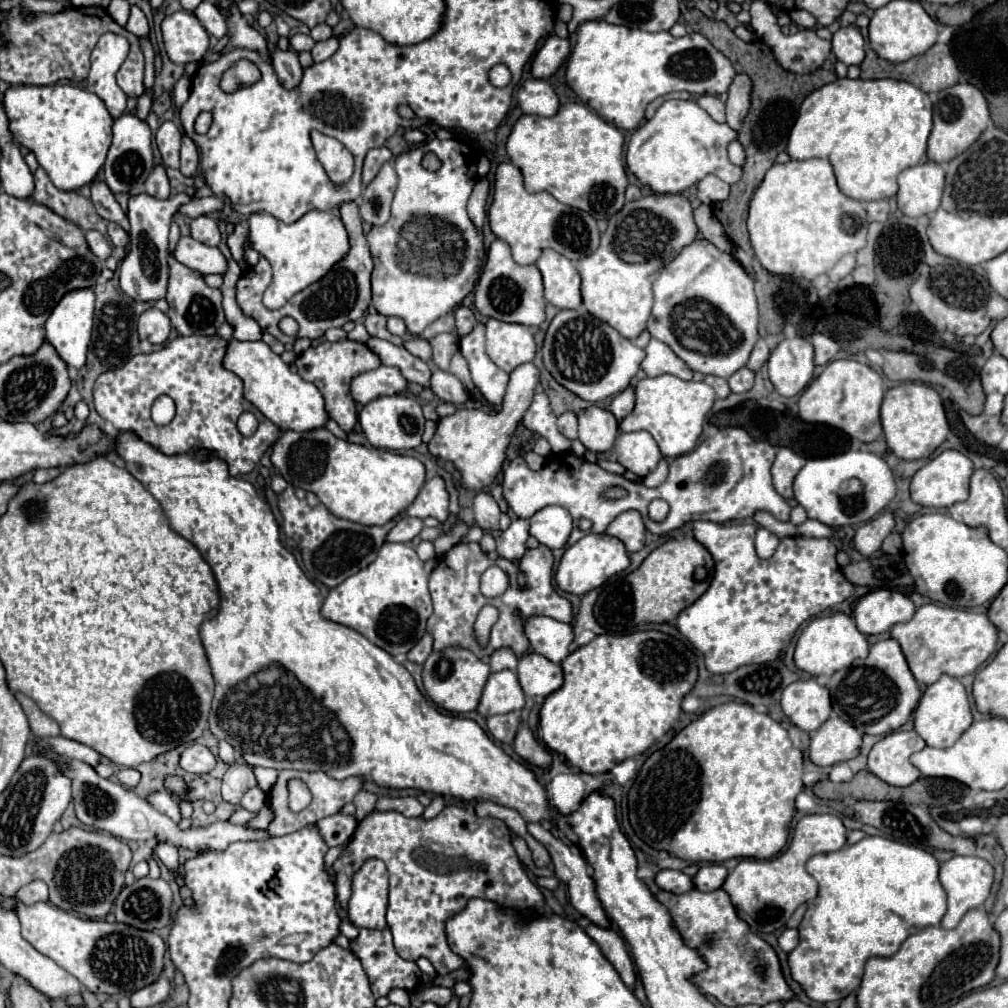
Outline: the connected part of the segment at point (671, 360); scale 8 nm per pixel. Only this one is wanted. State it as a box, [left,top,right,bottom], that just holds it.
[642,339,692,381]

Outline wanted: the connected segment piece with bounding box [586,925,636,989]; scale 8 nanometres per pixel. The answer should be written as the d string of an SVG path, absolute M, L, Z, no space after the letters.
M590 925L586 929L586 933L598 943L600 951L604 953L604 957L614 965L614 969L618 971L618 975L622 977L622 981L632 989L636 983L636 973L634 973L634 963L624 947L624 941L620 939L620 935L612 929L602 929L596 925Z

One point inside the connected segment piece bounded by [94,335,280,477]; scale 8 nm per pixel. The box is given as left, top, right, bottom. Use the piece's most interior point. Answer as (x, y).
(209, 400)

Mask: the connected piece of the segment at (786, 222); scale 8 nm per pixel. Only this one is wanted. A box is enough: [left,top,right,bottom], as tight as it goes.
[748,159,868,281]

